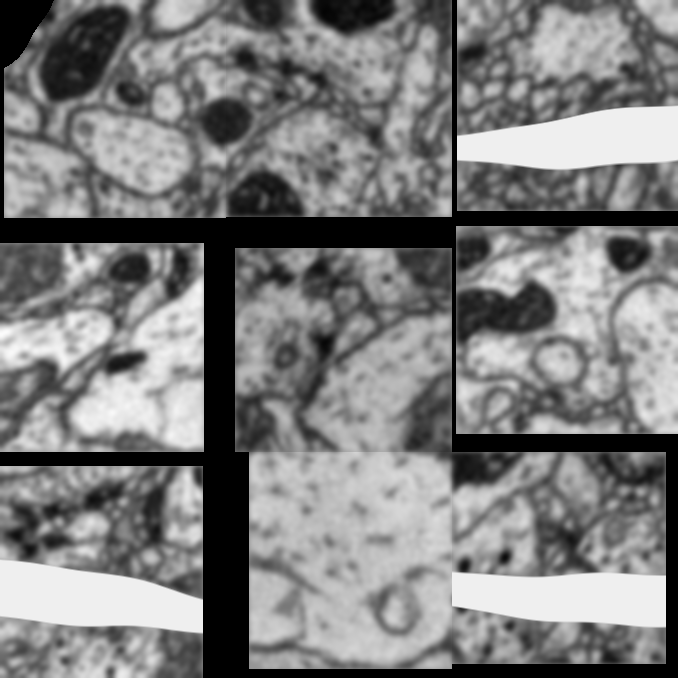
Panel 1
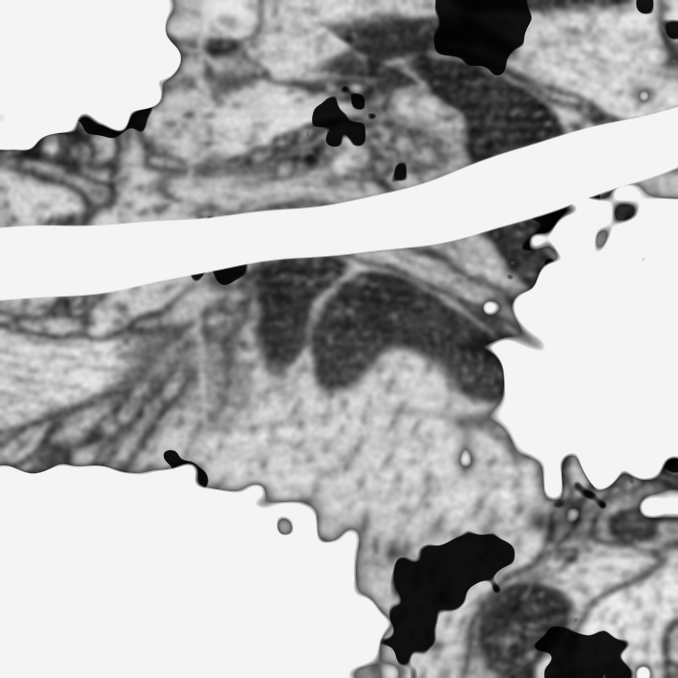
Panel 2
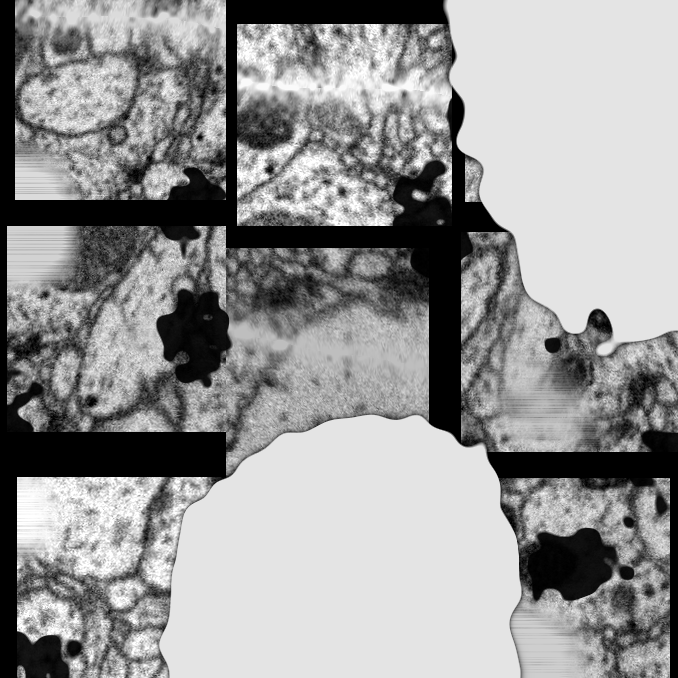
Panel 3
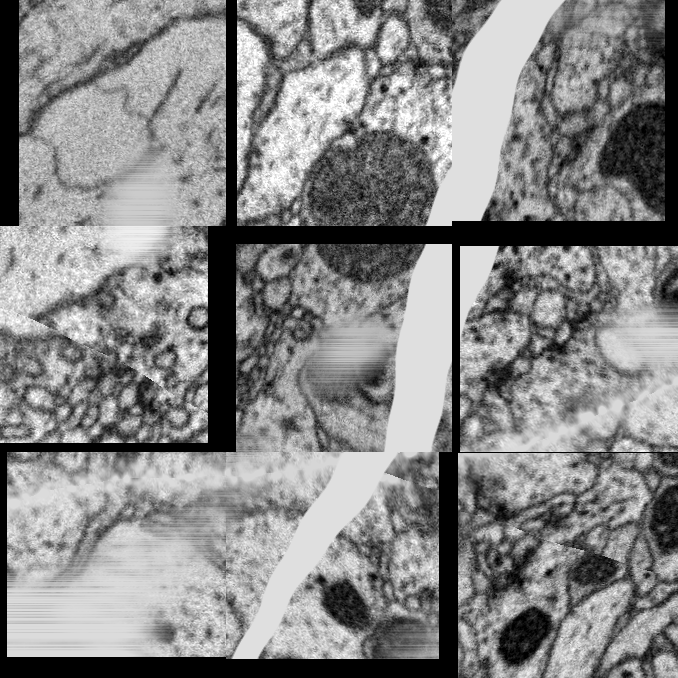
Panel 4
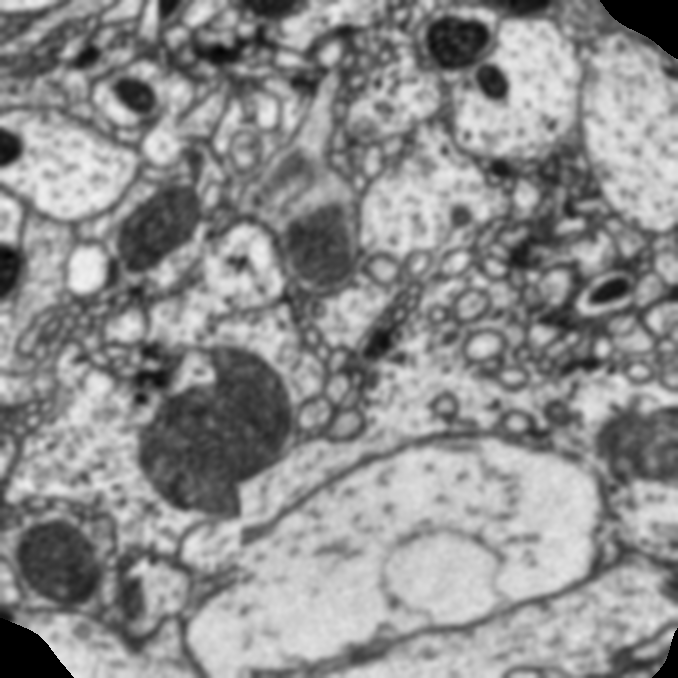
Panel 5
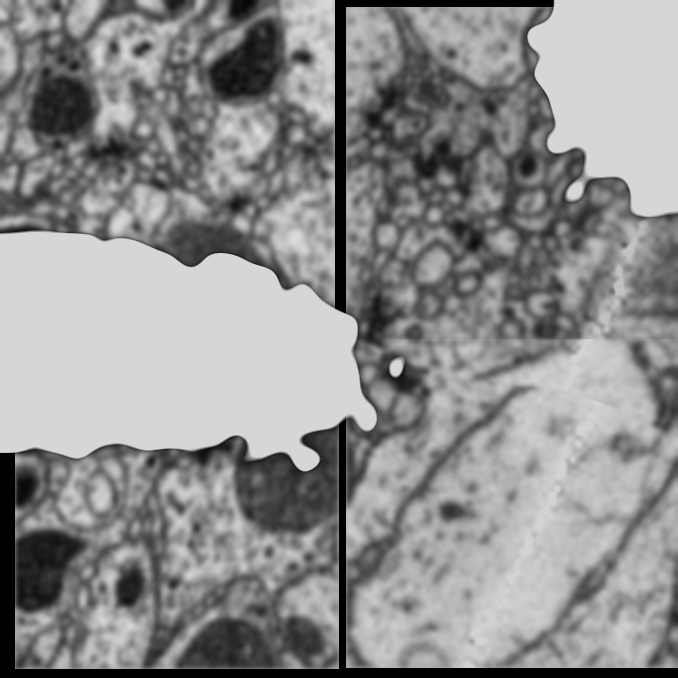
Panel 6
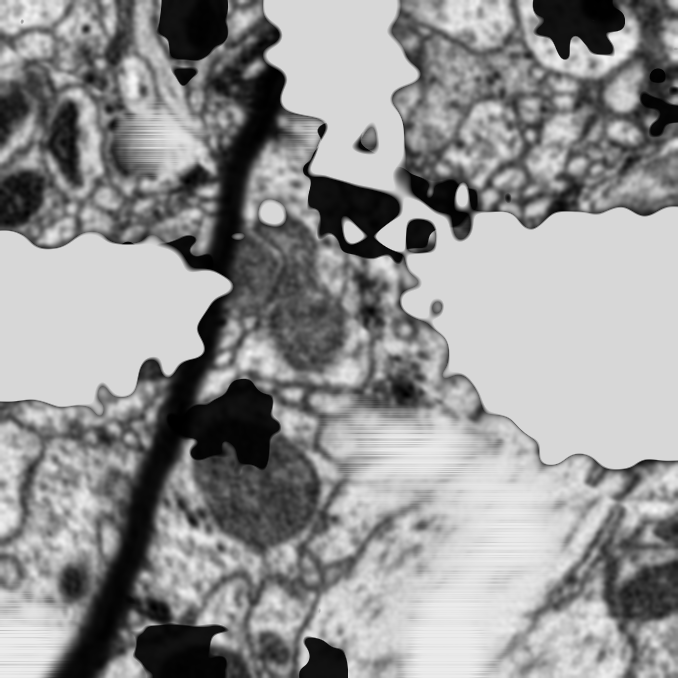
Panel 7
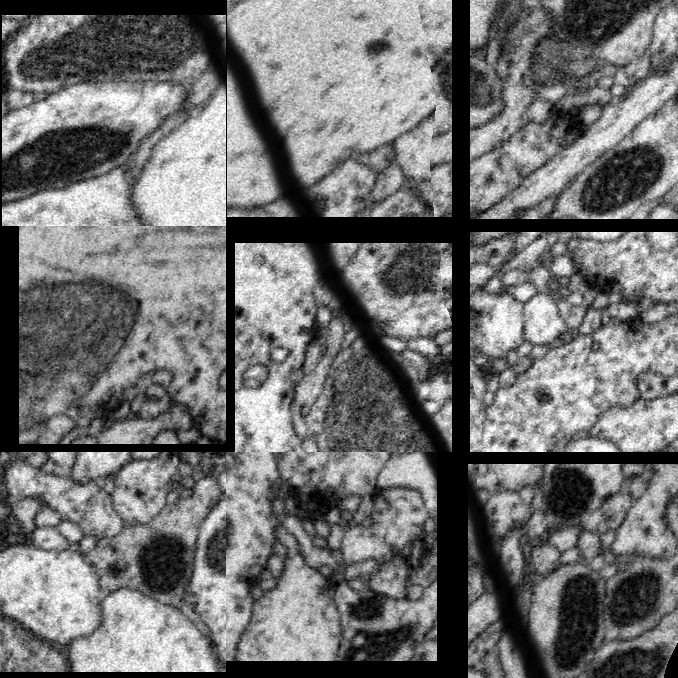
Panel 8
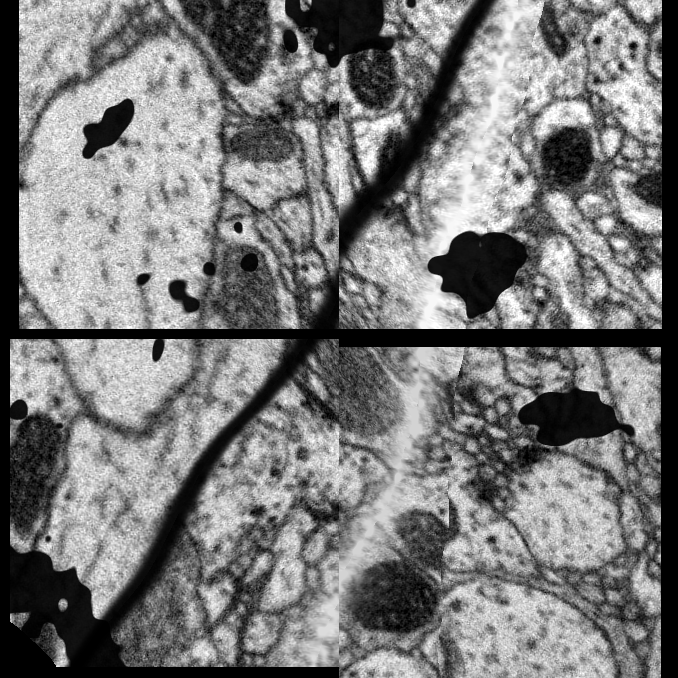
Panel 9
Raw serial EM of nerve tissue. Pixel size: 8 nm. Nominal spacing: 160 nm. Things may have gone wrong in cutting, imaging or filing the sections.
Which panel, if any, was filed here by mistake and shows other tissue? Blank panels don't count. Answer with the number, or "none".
2

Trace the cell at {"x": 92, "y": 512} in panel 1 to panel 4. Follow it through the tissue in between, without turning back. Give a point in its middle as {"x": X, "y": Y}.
{"x": 550, "y": 309}

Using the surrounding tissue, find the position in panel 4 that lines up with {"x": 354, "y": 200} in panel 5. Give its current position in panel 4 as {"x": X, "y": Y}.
{"x": 333, "y": 447}

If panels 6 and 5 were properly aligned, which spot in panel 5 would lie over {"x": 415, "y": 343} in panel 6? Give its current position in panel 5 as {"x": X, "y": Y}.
{"x": 401, "y": 385}

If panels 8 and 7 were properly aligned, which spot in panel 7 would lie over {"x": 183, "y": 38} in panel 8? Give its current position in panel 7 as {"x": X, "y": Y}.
{"x": 611, "y": 597}

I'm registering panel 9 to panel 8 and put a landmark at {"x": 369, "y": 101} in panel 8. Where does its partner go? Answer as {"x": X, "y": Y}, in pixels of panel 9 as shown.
{"x": 164, "y": 188}

